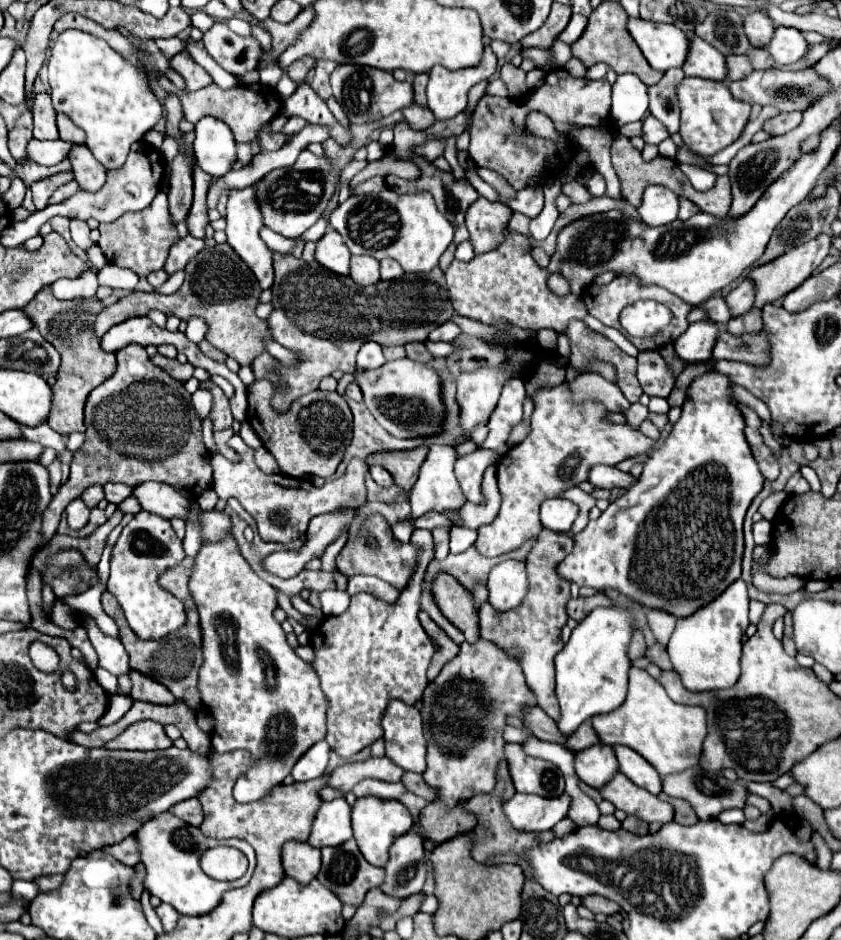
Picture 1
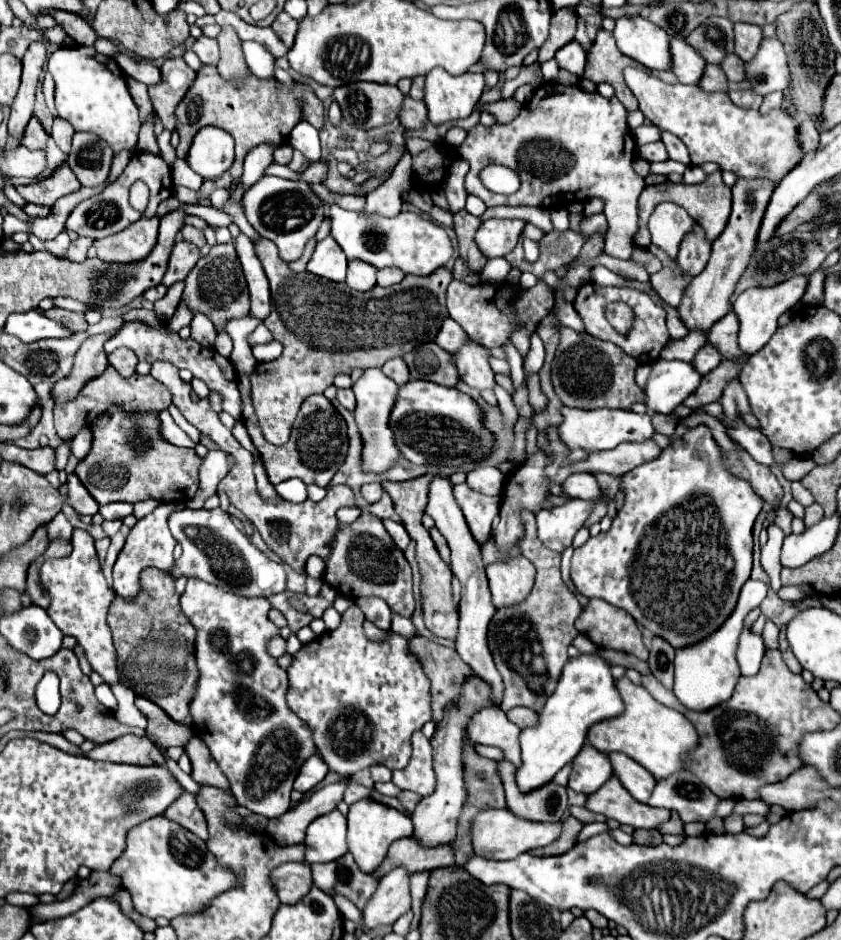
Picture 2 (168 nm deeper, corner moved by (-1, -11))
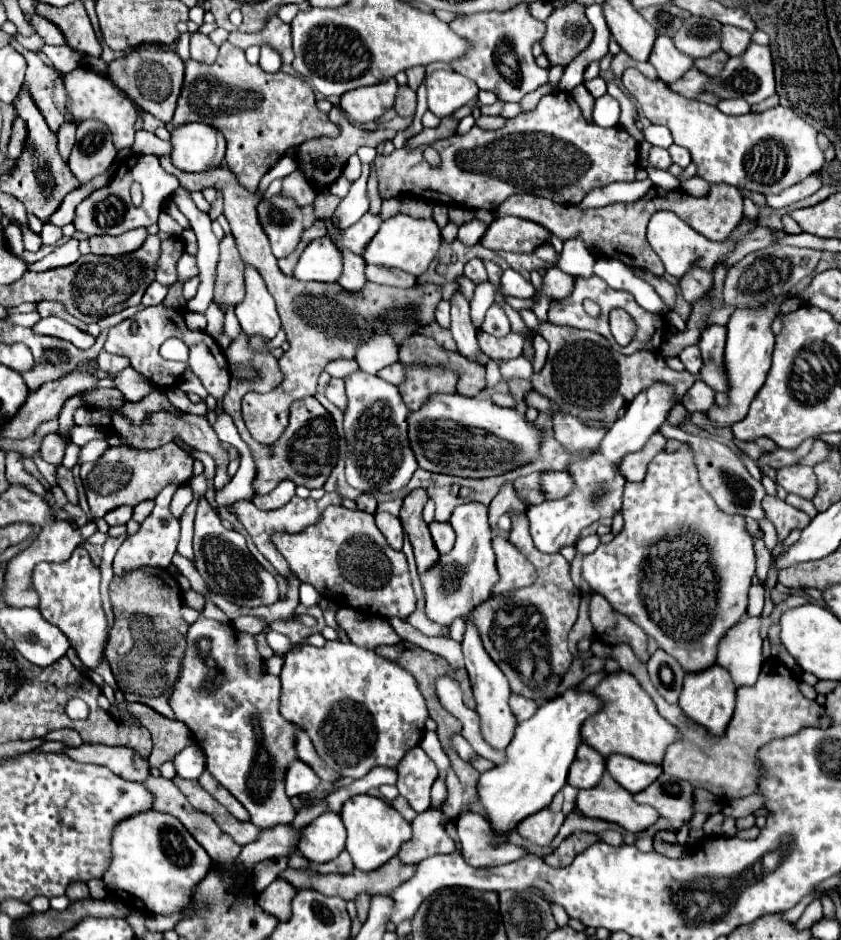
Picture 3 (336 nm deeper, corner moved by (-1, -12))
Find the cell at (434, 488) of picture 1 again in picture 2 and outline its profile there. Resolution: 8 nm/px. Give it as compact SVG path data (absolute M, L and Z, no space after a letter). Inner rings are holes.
M436 475L434 481L430 483L426 513L434 519L436 529L446 537L448 547L452 551L450 569L462 585L462 599L460 599L460 609L458 609L460 611L460 627L458 627L458 637L456 637L456 651L464 659L464 663L468 663L472 667L474 675L492 687L490 701L496 703L496 707L500 707L502 695L504 695L504 683L502 683L502 677L492 661L490 649L486 645L486 629L488 629L488 623L490 623L496 607L492 605L492 599L490 599L490 589L488 589L488 579L486 579L486 571L484 571L480 547L474 541L472 533L468 533L468 525L464 523L464 515L462 515L460 507L456 505L448 477Z

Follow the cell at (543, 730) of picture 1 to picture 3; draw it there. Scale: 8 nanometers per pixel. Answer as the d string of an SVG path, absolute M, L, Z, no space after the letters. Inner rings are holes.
M512 694L512 696L510 696L510 708L512 708L512 714L514 714L516 722L520 724L520 722L528 720L528 718L536 712L538 704L532 702L532 700L528 700L528 698L522 698L522 696Z

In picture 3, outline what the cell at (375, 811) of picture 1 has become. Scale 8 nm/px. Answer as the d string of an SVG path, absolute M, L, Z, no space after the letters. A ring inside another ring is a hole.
M360 794L344 802L340 810L340 818L344 820L344 826L348 830L346 850L350 852L354 866L364 872L380 868L384 862L388 862L392 856L398 854L400 846L406 840L412 838L410 822L406 822L388 802L384 802L382 798L368 796L368 794Z

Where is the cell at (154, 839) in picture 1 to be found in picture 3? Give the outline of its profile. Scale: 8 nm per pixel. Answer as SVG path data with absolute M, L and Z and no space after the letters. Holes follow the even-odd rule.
M156 810L122 820L112 836L112 864L102 876L106 888L138 898L148 914L170 916L190 904L192 888L204 880L212 866L208 852L174 816Z

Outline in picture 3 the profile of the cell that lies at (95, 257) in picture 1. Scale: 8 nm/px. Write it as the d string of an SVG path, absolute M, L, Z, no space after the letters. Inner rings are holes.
M70 238L66 244L58 246L52 254L48 254L46 258L42 258L40 262L32 262L32 264L26 264L26 266L28 266L28 270L42 272L42 270L50 270L50 268L60 268L60 266L74 264L78 258L80 258L78 240Z

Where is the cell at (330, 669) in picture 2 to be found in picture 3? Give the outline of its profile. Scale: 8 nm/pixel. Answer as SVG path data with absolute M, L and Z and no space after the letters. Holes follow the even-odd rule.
M326 640L322 648L310 644L298 644L284 656L284 668L280 674L282 696L280 714L298 724L312 740L318 756L336 772L350 778L362 778L374 766L396 768L404 754L418 746L424 732L428 710L424 696L416 688L416 678L392 660L378 656L374 650L366 650L352 642Z

